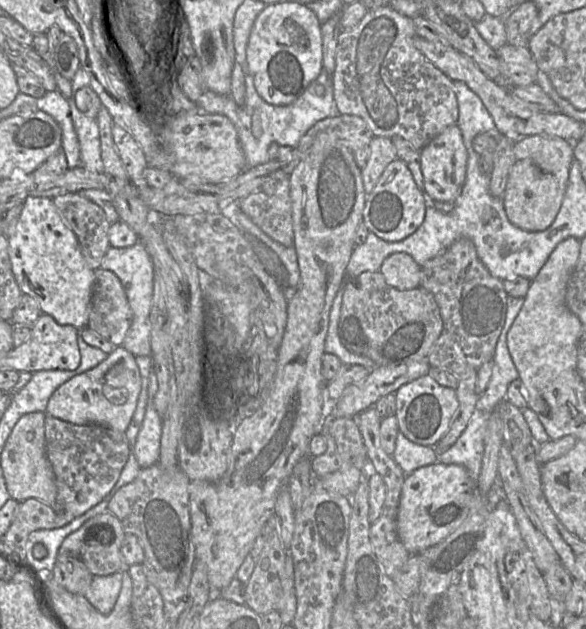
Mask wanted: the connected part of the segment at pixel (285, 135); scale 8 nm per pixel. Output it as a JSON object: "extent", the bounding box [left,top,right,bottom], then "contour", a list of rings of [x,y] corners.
{"extent":[196,67,337,168],"contour":[[[324,67],[299,98],[289,105],[279,106],[264,101],[257,93],[252,76],[248,72],[245,75],[245,83],[246,103],[244,105],[238,105],[231,95],[221,95],[210,90],[205,90],[196,104],[210,114],[222,114],[232,121],[245,156],[246,168],[268,162],[268,149],[271,143],[276,142],[279,146],[296,147],[300,139],[317,122],[337,115],[332,76]]]}

